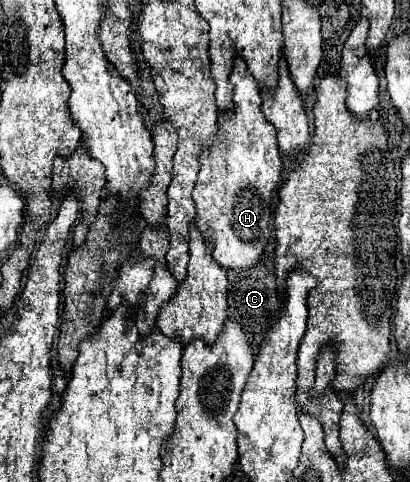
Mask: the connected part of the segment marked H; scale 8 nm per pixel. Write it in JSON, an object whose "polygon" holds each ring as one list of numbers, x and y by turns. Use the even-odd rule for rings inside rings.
{"polygon":[[238,59,232,71,234,115,218,115,214,145,202,155,198,183,192,199,196,203,196,229,212,245,212,257,226,271,254,267,270,241,272,199,282,181,282,157,276,141,276,129,262,115,262,93,248,73,246,63]]}

